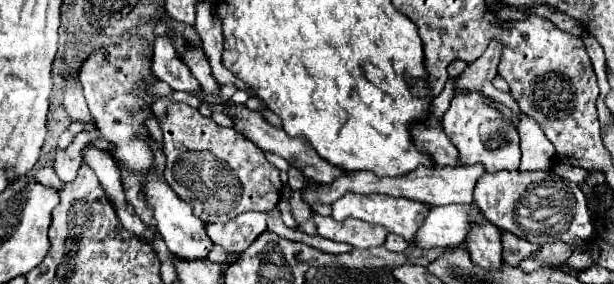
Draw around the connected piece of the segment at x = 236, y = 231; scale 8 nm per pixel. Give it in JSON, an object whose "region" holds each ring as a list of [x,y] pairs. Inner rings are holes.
{"region":[[[272,208],[270,212],[244,212],[224,224],[206,224],[206,232],[214,244],[220,244],[230,254],[238,254],[266,230],[270,216],[280,218],[280,208]]]}

